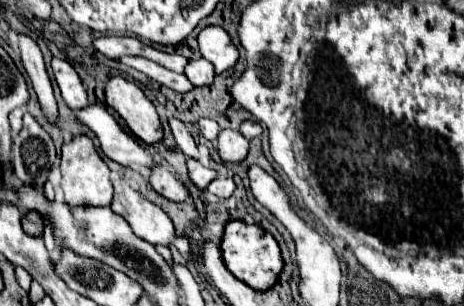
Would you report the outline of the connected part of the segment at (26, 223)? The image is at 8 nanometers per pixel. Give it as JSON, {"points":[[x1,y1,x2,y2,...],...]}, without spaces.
{"points":[[27,212,21,218,21,224,23,224,23,230,31,236,41,236,43,234,43,218,37,212]]}

